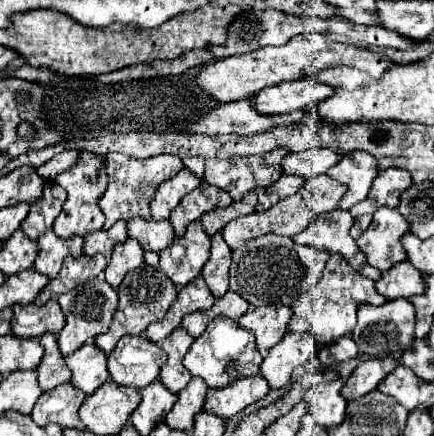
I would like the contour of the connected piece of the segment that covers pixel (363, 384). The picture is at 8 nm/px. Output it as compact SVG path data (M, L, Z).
M385 357L385 359L367 359L367 361L361 361L355 371L351 373L351 377L345 381L343 389L341 389L341 395L351 401L351 399L357 399L357 397L363 397L365 393L377 389L379 381L383 377L387 377L395 367L399 365L397 359L393 357Z

